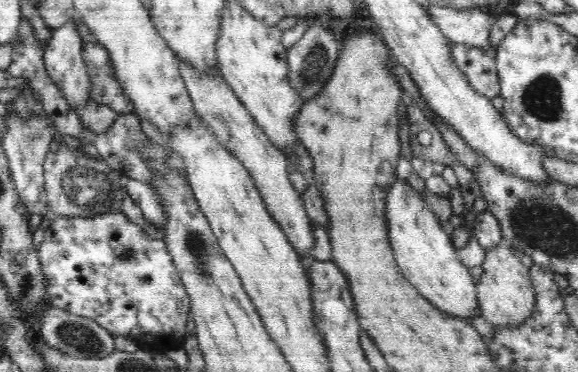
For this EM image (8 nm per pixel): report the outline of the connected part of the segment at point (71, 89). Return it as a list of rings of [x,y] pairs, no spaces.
[[[69,20],[65,25],[54,28],[51,40],[43,50],[44,56],[42,58],[44,59],[47,73],[53,83],[57,84],[57,87],[63,92],[63,96],[69,102],[69,106],[79,109],[86,106],[86,103],[91,100],[92,85],[86,70],[86,63],[82,57],[83,43],[75,20]]]

